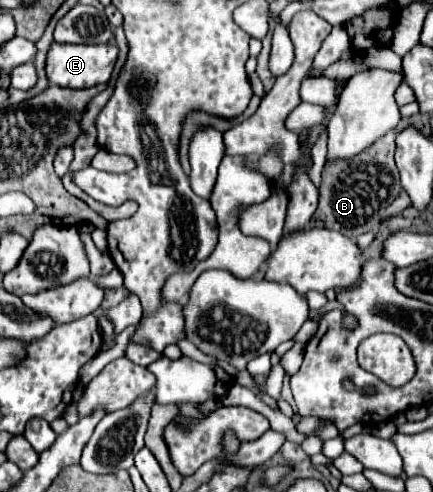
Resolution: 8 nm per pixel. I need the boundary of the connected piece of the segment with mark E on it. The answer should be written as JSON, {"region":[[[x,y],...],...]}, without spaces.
{"region":[[[52,43],[46,59],[46,73],[50,83],[72,89],[88,89],[100,83],[108,83],[118,57],[116,45],[60,45]]]}

